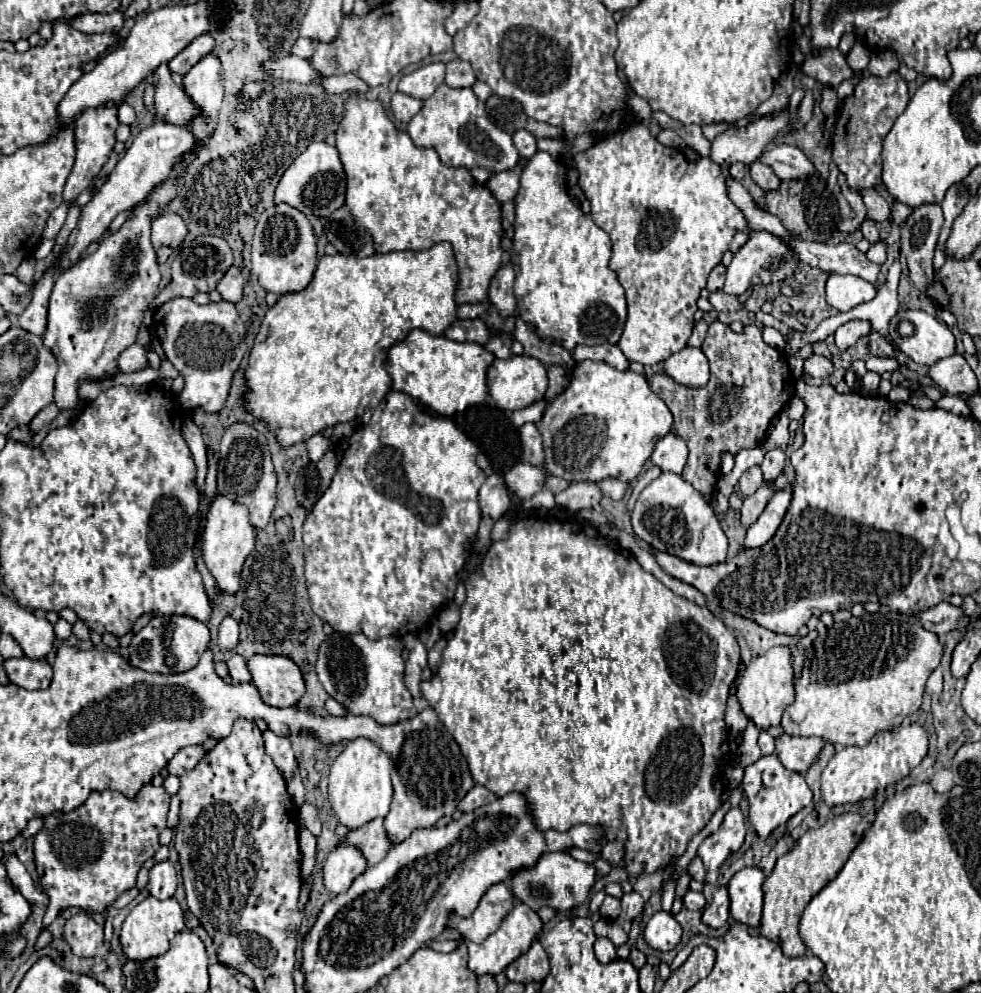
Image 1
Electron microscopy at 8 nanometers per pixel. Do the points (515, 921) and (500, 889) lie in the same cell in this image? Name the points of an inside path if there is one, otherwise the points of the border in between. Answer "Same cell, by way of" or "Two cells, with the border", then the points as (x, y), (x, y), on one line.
Two cells, with the border (463, 938), (475, 943), (483, 942), (490, 934), (494, 934), (498, 930), (504, 918), (508, 916), (518, 902)

